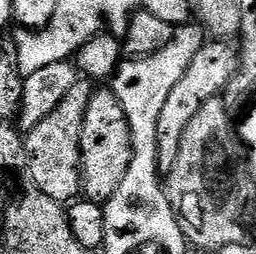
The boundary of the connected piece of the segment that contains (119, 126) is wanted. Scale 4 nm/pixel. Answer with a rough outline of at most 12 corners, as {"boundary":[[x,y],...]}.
{"boundary":[[113,88],[91,92],[80,151],[85,200],[116,195],[132,135]]}

